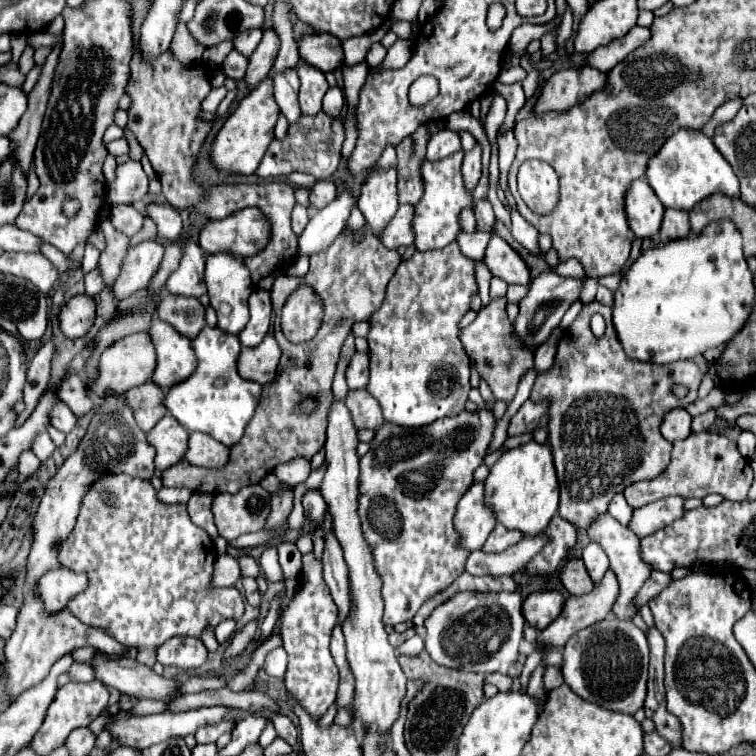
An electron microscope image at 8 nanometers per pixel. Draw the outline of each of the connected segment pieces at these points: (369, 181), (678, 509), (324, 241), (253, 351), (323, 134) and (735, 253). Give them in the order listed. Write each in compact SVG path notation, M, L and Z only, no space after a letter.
M396 168L374 172L374 176L366 174L366 180L360 186L358 208L362 210L366 224L374 234L380 234L388 226L398 210Z
M670 496L664 500L658 500L654 504L646 504L642 508L634 510L634 516L630 518L628 528L638 536L650 536L654 534L658 528L664 528L666 524L672 524L674 520L678 520L684 510L682 510L684 500L678 496Z
M340 192L334 202L312 214L308 226L298 238L298 254L312 256L314 252L326 250L342 232L354 204L356 198L350 192Z
M266 336L264 342L256 348L242 348L240 360L238 360L238 372L242 378L258 382L258 384L270 384L276 378L276 368L280 362L282 350L274 336Z
M318 112L316 116L300 116L294 124L288 126L288 134L284 140L272 140L256 170L256 176L278 178L288 176L292 172L304 172L312 174L318 180L330 178L332 174L336 174L340 166L342 142L344 142L344 124L340 116L334 118L326 112Z
M730 220L666 246L646 250L622 276L612 322L630 360L672 364L732 340L754 304L754 280L742 254L742 236Z

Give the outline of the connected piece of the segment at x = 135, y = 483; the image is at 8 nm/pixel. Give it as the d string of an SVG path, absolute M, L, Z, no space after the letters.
M126 474L104 476L90 488L86 498L82 500L82 508L80 508L80 514L78 514L74 530L70 532L70 538L60 544L60 564L72 568L74 572L88 572L88 580L90 580L88 588L82 594L78 594L68 604L70 612L74 616L78 616L84 624L104 628L110 636L116 636L120 644L136 646L138 648L138 660L136 662L140 662L140 664L144 664L148 668L152 668L154 662L156 662L156 646L166 642L168 638L172 638L172 636L196 636L198 638L202 634L204 626L212 626L214 628L224 618L240 620L242 614L244 614L244 602L242 602L242 596L240 596L240 592L236 588L220 588L220 590L212 590L210 588L210 576L212 576L212 564L214 564L214 544L212 544L212 538L206 534L206 530L202 530L202 528L198 528L196 524L190 522L186 504L170 504L170 506L162 504L156 498L156 490L152 488L152 484L148 480L142 480L142 478L132 478L132 476L126 476Z

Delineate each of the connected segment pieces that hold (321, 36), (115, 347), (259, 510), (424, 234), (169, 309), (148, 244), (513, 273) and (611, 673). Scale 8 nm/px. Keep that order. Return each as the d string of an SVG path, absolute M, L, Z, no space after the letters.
M326 32L304 34L298 40L298 52L306 64L310 64L322 72L334 72L344 62L344 52L342 52L340 40Z
M148 332L130 334L124 340L118 340L116 344L112 344L100 356L100 376L90 388L96 396L102 396L106 388L112 388L116 392L128 392L132 386L140 386L146 380L150 380L154 368L156 368L156 352L154 352L150 334Z
M260 484L244 486L238 494L216 494L212 502L214 502L212 504L214 524L218 528L218 534L224 536L228 542L238 538L240 534L262 530L266 524L266 518L270 514L270 494Z
M454 152L454 156L450 158L442 158L436 162L424 160L422 162L422 180L424 180L424 196L420 198L420 202L414 206L414 246L420 252L426 250L436 250L436 248L444 248L446 244L454 242L456 236L462 232L458 216L462 208L474 206L472 204L472 192L466 190L464 180L462 180L462 172L460 172L460 164L462 164L464 152Z
M166 294L156 306L156 316L188 338L198 336L198 330L206 326L204 312L206 310L198 298L186 298L178 294Z
M146 240L128 250L128 256L122 266L122 274L116 284L110 288L116 300L124 300L138 290L146 288L154 272L160 268L164 256L164 246L156 244L156 240Z
M492 234L486 246L484 262L490 268L490 272L502 278L506 284L524 284L524 286L530 284L530 270L526 262L508 246L508 242L504 242L496 234Z
M606 618L574 634L564 646L562 676L564 682L584 700L606 710L634 714L644 706L648 680L648 644L646 634L632 620Z

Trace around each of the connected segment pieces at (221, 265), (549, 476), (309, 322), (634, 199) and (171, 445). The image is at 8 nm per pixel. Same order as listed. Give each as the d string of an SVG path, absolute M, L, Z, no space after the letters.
M216 252L206 256L204 282L210 296L210 306L216 310L218 328L228 334L238 334L248 322L248 296L252 292L252 280L248 268L242 260L234 258L230 252Z
M528 440L526 444L504 452L492 470L481 464L473 479L475 482L486 480L486 504L494 508L498 522L510 530L520 530L526 536L538 536L558 512L558 480L548 444Z
M306 286L294 292L282 310L282 332L290 342L308 342L322 322L320 298Z
M646 180L632 182L626 194L626 216L632 232L638 238L650 238L658 234L662 216L664 216L662 202L654 196L654 190Z
M166 414L150 432L148 440L156 448L156 468L166 470L184 460L188 448L190 432L174 420L174 416Z

